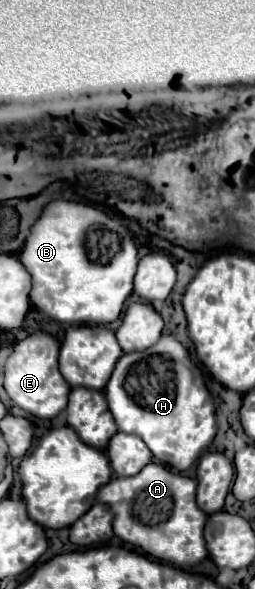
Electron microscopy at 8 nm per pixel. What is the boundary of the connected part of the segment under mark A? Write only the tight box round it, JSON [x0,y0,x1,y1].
[97,463,207,567]

